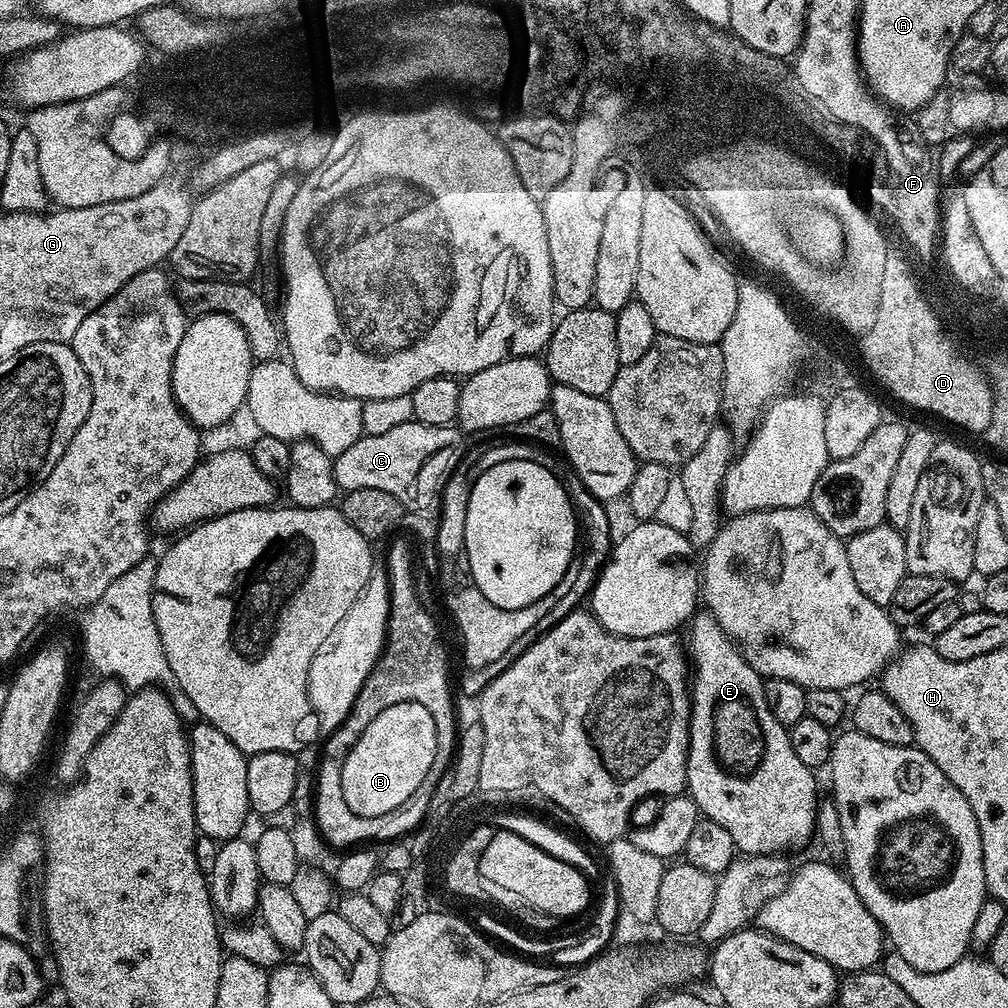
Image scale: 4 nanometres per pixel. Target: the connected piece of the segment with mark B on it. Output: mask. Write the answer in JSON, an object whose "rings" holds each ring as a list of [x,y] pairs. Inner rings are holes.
{"rings":[[[404,701],[382,710],[366,728],[342,766],[343,797],[360,815],[380,815],[402,805],[429,773],[435,756],[435,726],[430,711],[418,702]]]}

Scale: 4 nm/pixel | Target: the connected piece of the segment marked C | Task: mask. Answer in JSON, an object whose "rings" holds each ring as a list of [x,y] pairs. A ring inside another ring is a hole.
{"rings":[[[413,419],[402,426],[394,426],[394,430],[386,434],[363,435],[350,450],[342,450],[342,454],[335,457],[332,473],[336,475],[336,487],[345,493],[373,487],[398,498],[405,509],[427,509],[428,503],[441,495],[444,483],[461,467],[463,438],[459,427],[426,426]]]}

